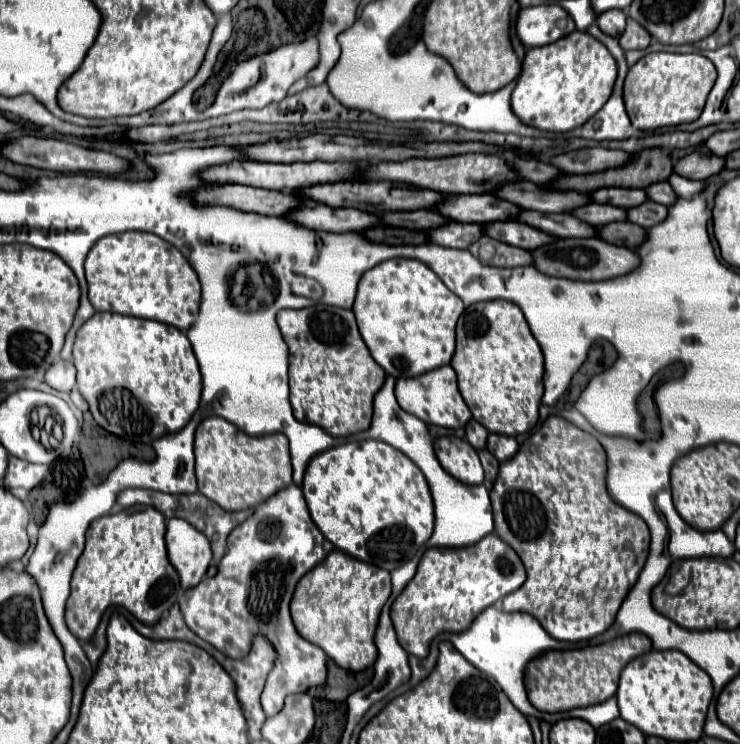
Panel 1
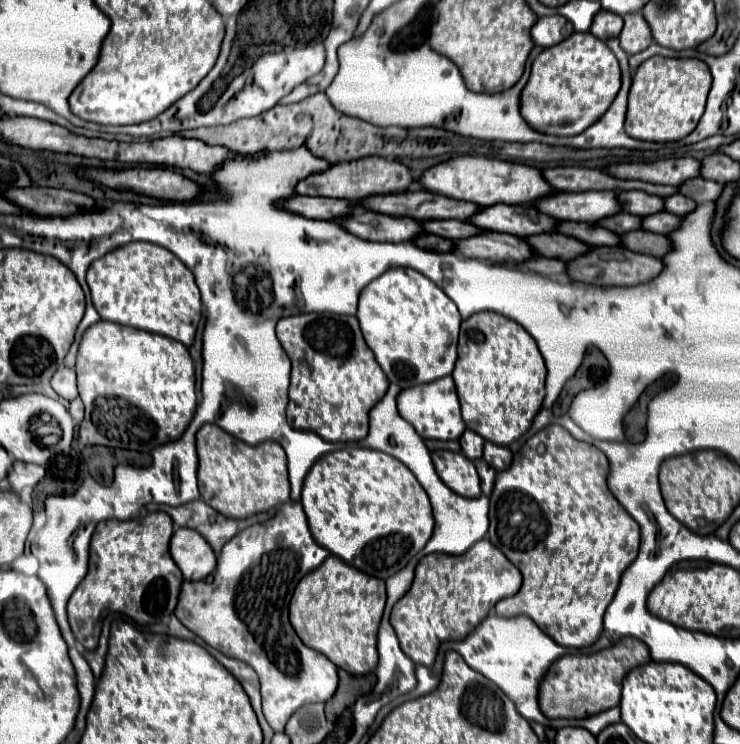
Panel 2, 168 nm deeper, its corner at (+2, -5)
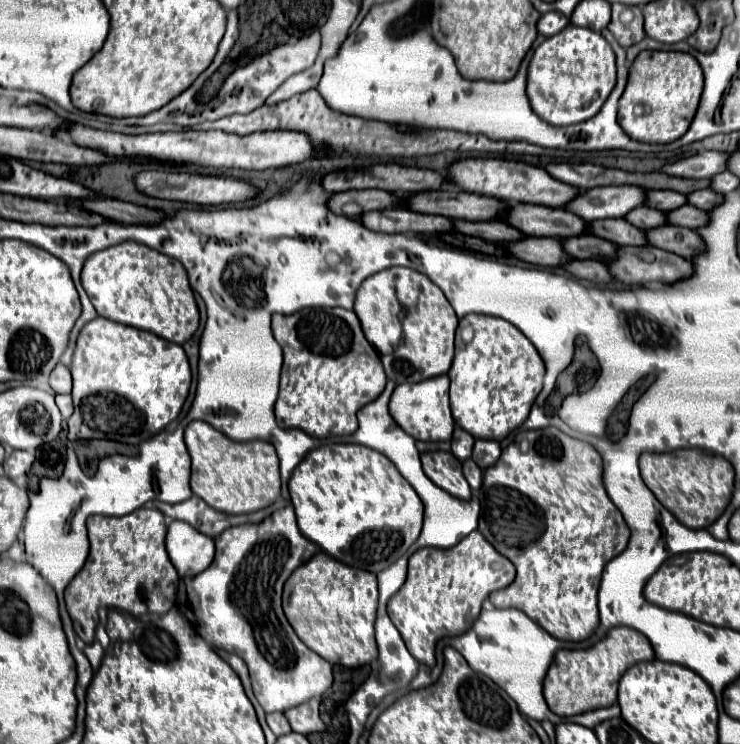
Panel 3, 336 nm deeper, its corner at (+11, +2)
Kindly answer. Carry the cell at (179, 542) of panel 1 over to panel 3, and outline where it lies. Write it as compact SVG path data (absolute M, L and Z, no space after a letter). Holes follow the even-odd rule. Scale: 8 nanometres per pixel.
M184 521L168 525L166 549L180 577L194 577L214 561L214 539Z

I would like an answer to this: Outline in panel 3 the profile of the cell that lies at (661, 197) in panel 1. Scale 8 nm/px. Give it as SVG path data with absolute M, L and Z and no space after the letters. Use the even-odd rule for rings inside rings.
M702 189L702 191L696 191L696 193L688 195L690 205L694 205L698 209L706 209L706 211L718 207L722 201L724 201L724 195L716 193L714 189Z

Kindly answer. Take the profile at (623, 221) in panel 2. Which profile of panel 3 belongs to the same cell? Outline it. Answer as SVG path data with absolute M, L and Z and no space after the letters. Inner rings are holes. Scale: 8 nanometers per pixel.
M642 205L642 207L638 207L638 209L632 209L632 211L626 215L626 221L630 221L632 225L636 225L636 227L640 227L640 229L646 229L646 231L668 223L664 211L652 209L652 207L648 207L648 205Z

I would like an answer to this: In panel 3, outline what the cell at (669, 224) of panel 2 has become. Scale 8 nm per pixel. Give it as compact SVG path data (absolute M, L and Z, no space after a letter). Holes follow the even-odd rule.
M684 205L684 209L674 209L672 213L668 213L668 217L672 217L670 223L684 225L684 227L690 227L690 229L698 229L708 221L708 213L692 207L692 205Z

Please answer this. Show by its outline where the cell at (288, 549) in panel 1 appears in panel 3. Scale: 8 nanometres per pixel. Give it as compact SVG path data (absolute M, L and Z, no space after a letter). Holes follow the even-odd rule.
M288 505L266 517L262 523L244 523L220 533L212 565L192 579L182 579L178 585L178 609L212 647L236 653L246 661L254 695L266 713L286 711L312 697L320 697L332 685L332 665L298 639L282 611L282 587L286 579L318 551L320 547L300 533L294 507Z

